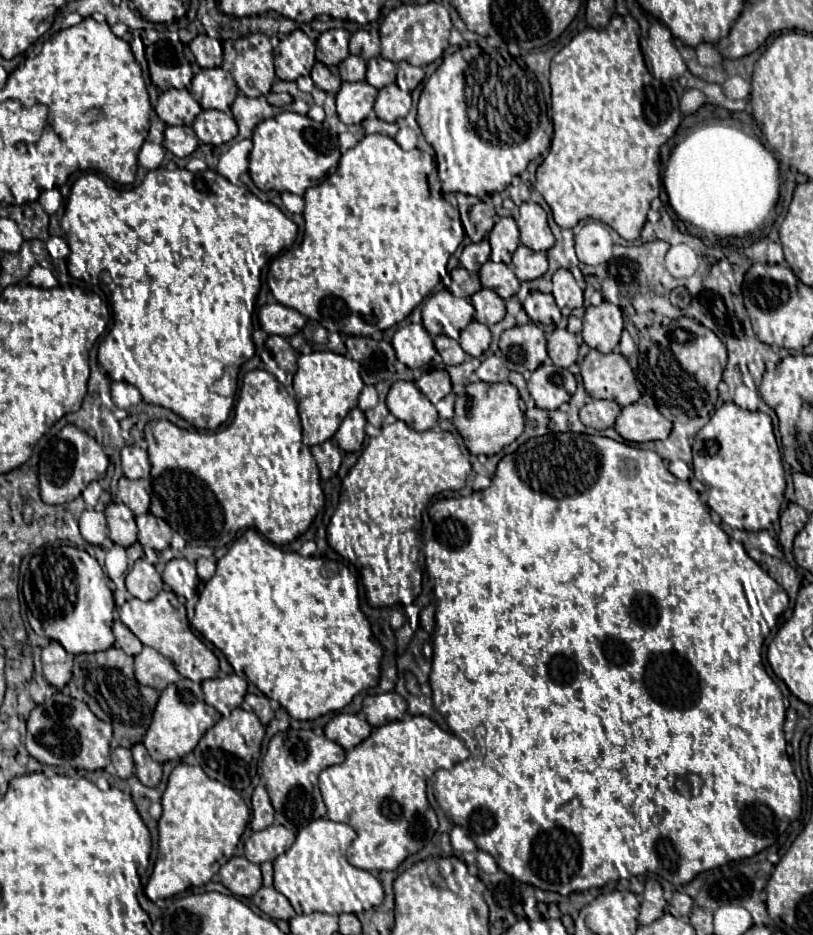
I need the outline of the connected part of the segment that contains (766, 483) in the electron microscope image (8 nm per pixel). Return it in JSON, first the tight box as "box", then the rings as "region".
{"box":[692,402,786,530],"region":[[[734,402],[722,404],[710,422],[696,434],[692,444],[693,478],[705,486],[705,493],[699,494],[700,499],[722,518],[734,530],[768,530],[780,518],[780,506],[784,502],[784,488],[786,488],[785,472],[782,468],[782,456],[778,450],[778,442],[774,436],[774,426],[768,414],[764,412],[750,412],[738,408]]]}

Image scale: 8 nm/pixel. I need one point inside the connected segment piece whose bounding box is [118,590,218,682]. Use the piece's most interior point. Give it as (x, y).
(162, 623)

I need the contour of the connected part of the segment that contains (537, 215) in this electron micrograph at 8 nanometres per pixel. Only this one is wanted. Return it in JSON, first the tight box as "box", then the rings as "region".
{"box":[516,202,554,252],"region":[[[524,202],[520,206],[520,216],[516,222],[520,228],[520,242],[524,246],[538,252],[546,252],[554,246],[554,236],[548,228],[548,216],[542,206],[534,202]]]}

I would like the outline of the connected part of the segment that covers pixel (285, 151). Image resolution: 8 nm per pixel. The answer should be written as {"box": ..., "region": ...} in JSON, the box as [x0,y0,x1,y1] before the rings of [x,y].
{"box":[250,112,340,196],"region":[[[282,112],[254,128],[254,148],[250,152],[250,176],[254,184],[268,192],[292,192],[302,196],[310,186],[322,182],[340,160],[340,148],[330,138],[326,124],[314,122],[296,112]]]}

